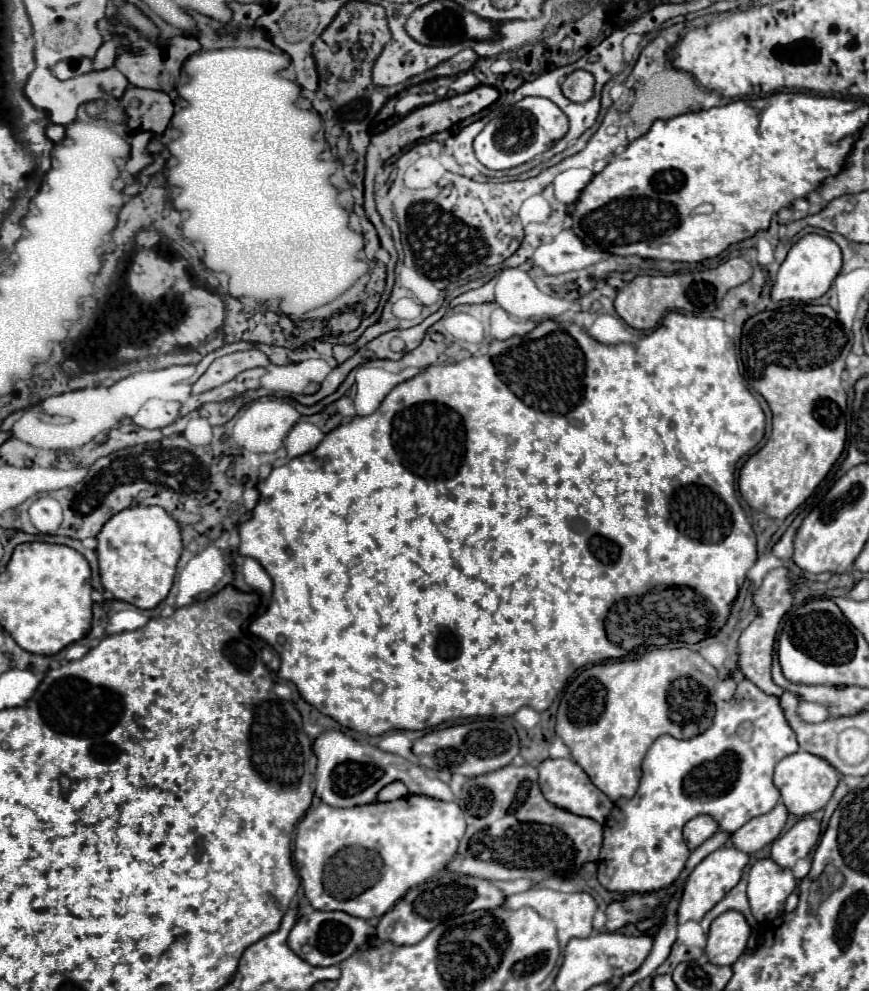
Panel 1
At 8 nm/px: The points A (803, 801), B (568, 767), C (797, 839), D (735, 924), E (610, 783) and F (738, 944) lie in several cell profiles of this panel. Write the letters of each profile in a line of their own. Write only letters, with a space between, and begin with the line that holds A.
A
B
C
D F
E

